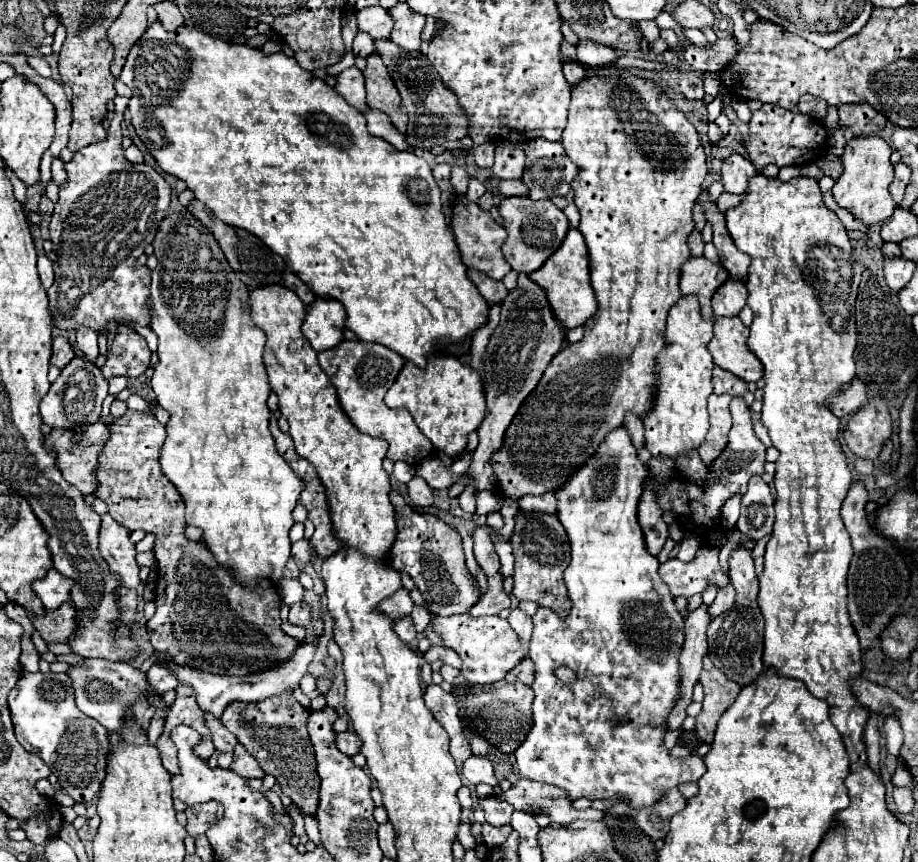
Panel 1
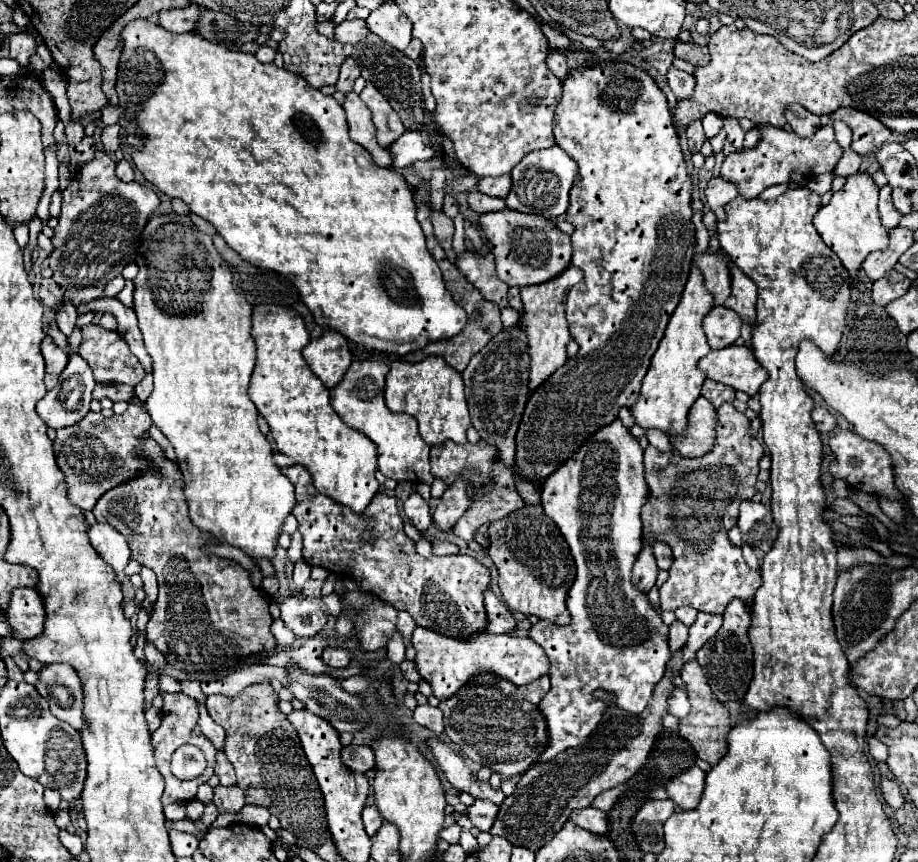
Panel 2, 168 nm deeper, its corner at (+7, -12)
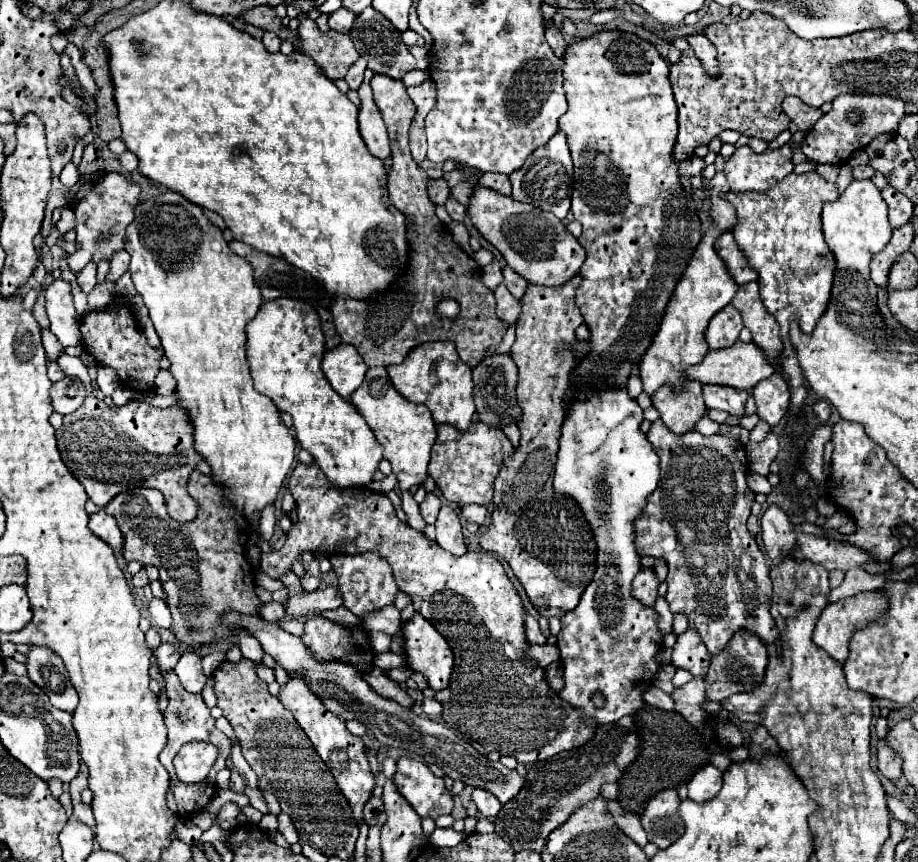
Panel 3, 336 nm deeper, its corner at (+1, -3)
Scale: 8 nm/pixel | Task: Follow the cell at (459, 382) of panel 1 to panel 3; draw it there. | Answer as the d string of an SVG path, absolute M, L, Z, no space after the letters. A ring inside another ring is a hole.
M452 341L422 343L406 355L404 363L390 365L386 367L386 371L396 391L412 403L424 403L432 411L436 423L450 423L458 429L468 429L476 411L472 393L472 369L460 361Z

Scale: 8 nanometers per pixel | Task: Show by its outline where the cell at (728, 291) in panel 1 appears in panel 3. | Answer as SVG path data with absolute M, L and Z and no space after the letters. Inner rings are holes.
M726 305L720 313L716 313L710 319L710 325L706 327L706 343L710 351L716 349L726 349L732 347L734 341L738 339L738 333L742 329L742 317L736 309L732 309L732 305Z

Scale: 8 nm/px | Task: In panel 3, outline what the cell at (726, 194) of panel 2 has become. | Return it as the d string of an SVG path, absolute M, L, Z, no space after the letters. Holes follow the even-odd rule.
M718 171L714 175L714 179L708 183L708 191L710 191L710 221L712 221L712 225L702 235L694 255L688 261L688 269L682 273L678 285L674 287L674 293L670 295L670 301L666 305L666 311L658 325L658 331L652 339L652 345L644 353L644 359L640 361L640 377L644 383L644 391L648 395L652 395L660 385L672 383L672 385L680 387L686 381L682 377L682 371L692 365L698 365L704 359L704 355L708 353L708 347L704 341L704 329L708 327L712 315L718 313L720 309L724 309L732 301L732 297L736 295L736 289L738 289L738 283L732 279L724 261L720 261L720 255L714 249L714 243L720 237L720 233L732 231L732 227L736 225L736 209L720 197L722 193L730 191L728 181L722 171Z

